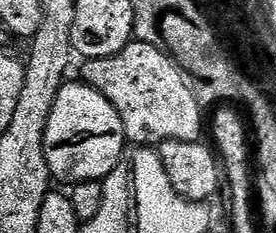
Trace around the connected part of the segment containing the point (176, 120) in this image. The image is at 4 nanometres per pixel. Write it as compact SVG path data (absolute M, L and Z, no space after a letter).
M136 39L134 42L125 46L125 50L121 50L117 54L113 54L109 58L93 58L92 60L83 60L81 66L83 66L83 76L81 76L82 83L87 84L93 90L97 90L106 100L115 107L117 114L121 118L123 123L123 133L127 135L128 141L134 142L139 146L158 146L163 143L164 140L199 140L202 137L204 128L205 132L205 120L203 124L203 115L205 115L204 109L198 104L198 98L195 96L195 88L192 85L187 85L185 72L183 68L171 56L168 55L164 49L155 48L152 45L147 45L145 42Z

